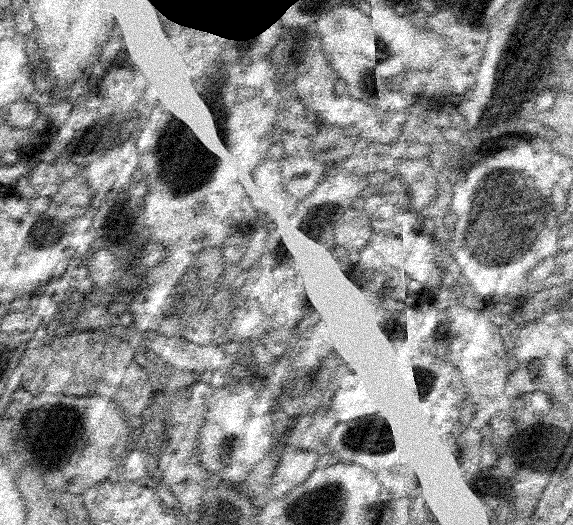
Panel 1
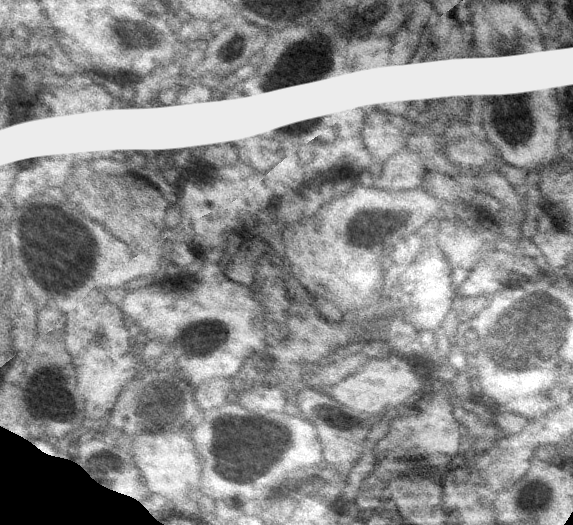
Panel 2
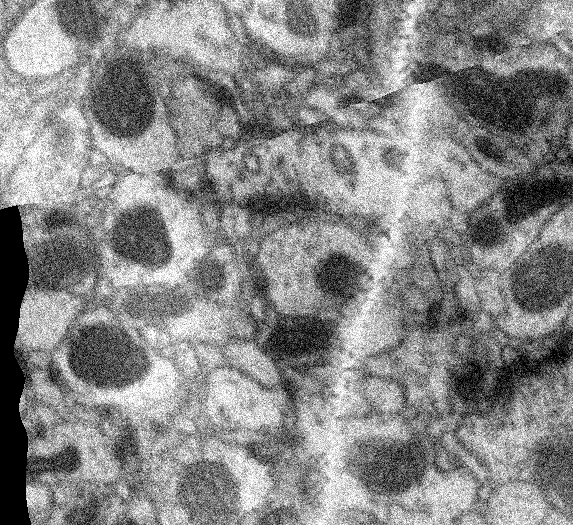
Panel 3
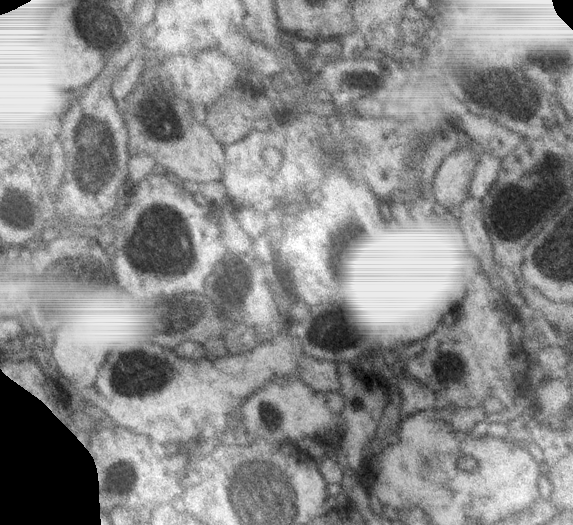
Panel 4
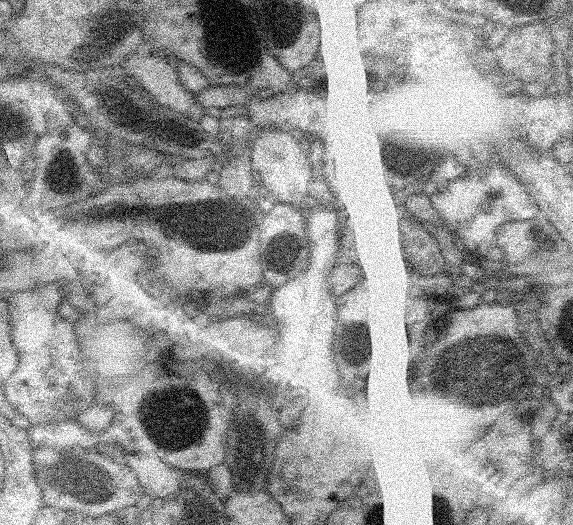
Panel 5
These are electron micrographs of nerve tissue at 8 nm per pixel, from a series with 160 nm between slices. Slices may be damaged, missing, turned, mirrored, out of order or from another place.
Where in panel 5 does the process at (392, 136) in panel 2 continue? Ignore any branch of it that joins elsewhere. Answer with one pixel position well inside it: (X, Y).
(159, 78)

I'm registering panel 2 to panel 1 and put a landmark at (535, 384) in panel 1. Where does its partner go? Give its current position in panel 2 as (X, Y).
(454, 489)

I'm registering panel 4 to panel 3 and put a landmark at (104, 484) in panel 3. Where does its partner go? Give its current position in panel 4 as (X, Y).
(160, 497)

